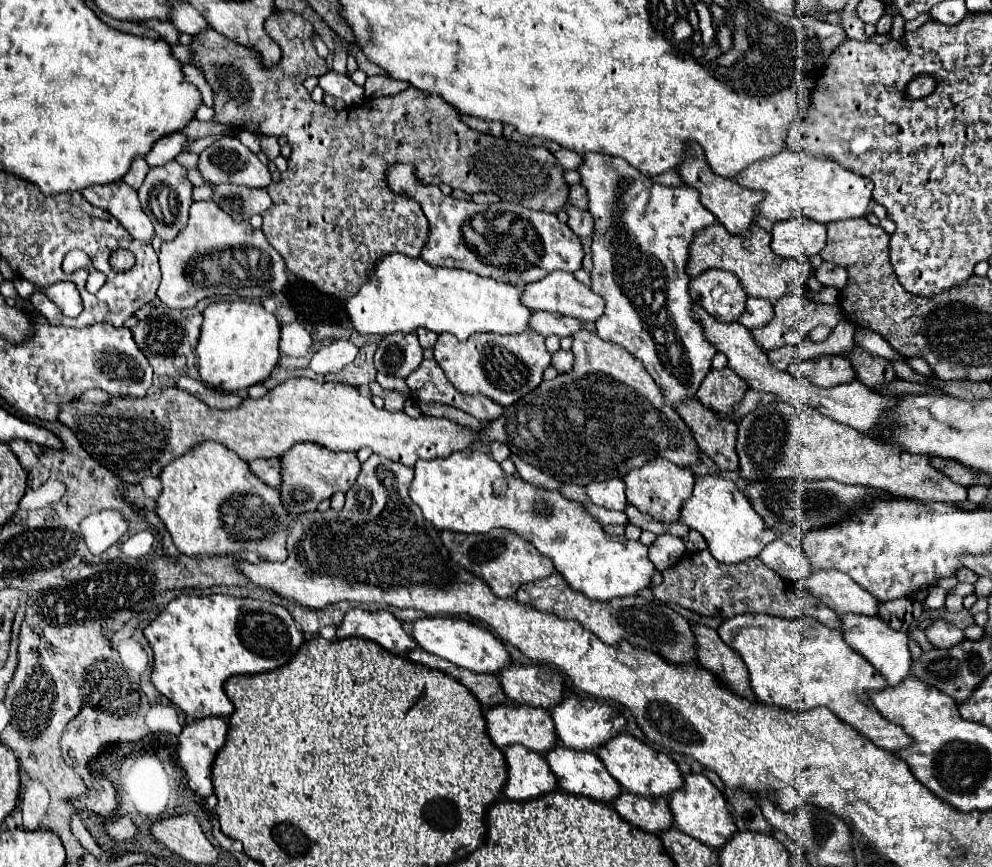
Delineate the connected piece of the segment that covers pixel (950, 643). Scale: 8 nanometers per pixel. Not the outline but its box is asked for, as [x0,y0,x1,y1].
[925,620,965,648]

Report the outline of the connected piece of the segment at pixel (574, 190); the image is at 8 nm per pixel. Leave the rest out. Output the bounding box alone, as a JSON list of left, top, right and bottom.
[569,186,587,210]

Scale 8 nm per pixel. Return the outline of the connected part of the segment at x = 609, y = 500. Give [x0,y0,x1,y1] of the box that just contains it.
[585,478,627,510]

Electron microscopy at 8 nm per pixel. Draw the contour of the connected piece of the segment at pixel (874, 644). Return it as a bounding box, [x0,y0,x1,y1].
[841,614,911,686]

